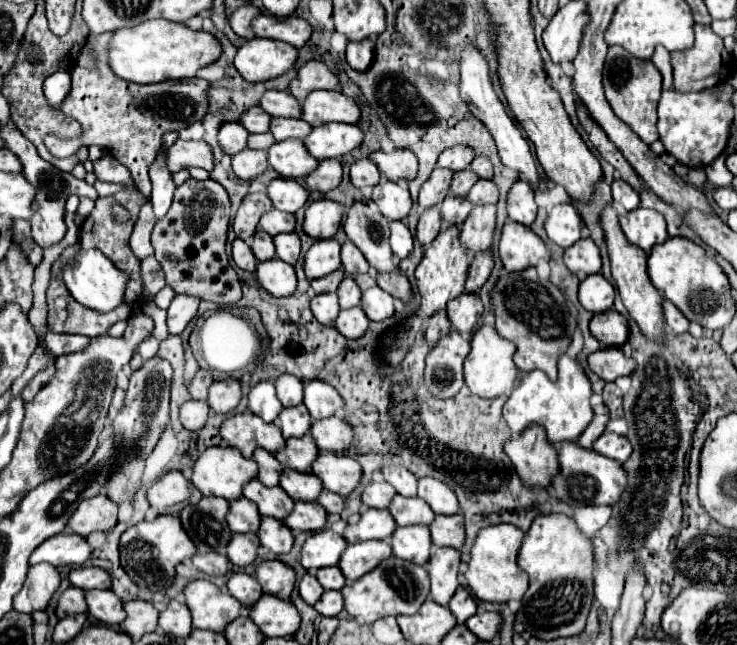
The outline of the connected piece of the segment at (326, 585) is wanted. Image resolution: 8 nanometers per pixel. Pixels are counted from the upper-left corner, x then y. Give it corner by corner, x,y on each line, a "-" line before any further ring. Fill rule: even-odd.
328,566
328,568
316,570
316,578
324,590
340,590
346,584
346,578
338,566

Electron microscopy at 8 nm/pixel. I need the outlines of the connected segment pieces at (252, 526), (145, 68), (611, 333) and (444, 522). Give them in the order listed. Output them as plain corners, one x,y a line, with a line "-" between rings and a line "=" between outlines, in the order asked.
240,496
234,502
230,502
226,522
232,532
256,532
258,524
260,524
258,508
254,508
254,504
250,504
250,500
=
148,20
134,28
116,30
108,42
108,66
110,70
128,82
154,84
164,80
192,78
198,68
212,64
220,58
222,48
218,40
208,32
194,32
178,22
=
608,310
594,314
594,318
590,320
590,332
604,346
622,346
628,340
628,322
622,314
=
462,514
452,516
436,516
430,524
432,544
434,546
452,546
460,548
464,544
464,524

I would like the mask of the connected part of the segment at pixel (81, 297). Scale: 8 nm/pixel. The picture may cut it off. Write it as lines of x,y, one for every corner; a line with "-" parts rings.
80,248
76,252
76,256
62,268
62,278
64,278
66,288
74,296
74,300
78,300
82,306
98,310
98,312
110,312
118,304
122,304
124,288
128,282
128,276
124,272
120,272
118,268
114,268
114,264
110,264
110,260
96,248
92,248
92,250

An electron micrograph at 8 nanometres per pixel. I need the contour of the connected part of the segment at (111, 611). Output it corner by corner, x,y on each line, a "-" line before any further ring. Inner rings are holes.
88,590
86,592
88,612
108,626
116,626
126,618
122,600
112,590

